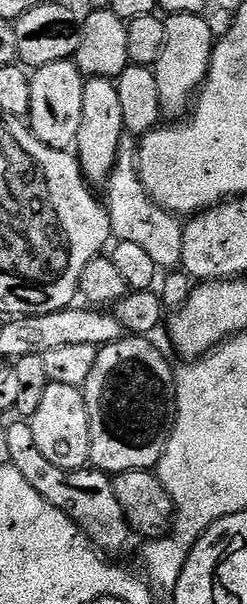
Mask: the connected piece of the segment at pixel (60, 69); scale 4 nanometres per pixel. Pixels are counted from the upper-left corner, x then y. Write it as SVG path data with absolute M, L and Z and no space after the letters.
M69 60L37 66L31 71L30 77L32 83L27 121L30 123L32 136L55 150L75 147L78 128L82 124L85 75L81 74L75 61Z

